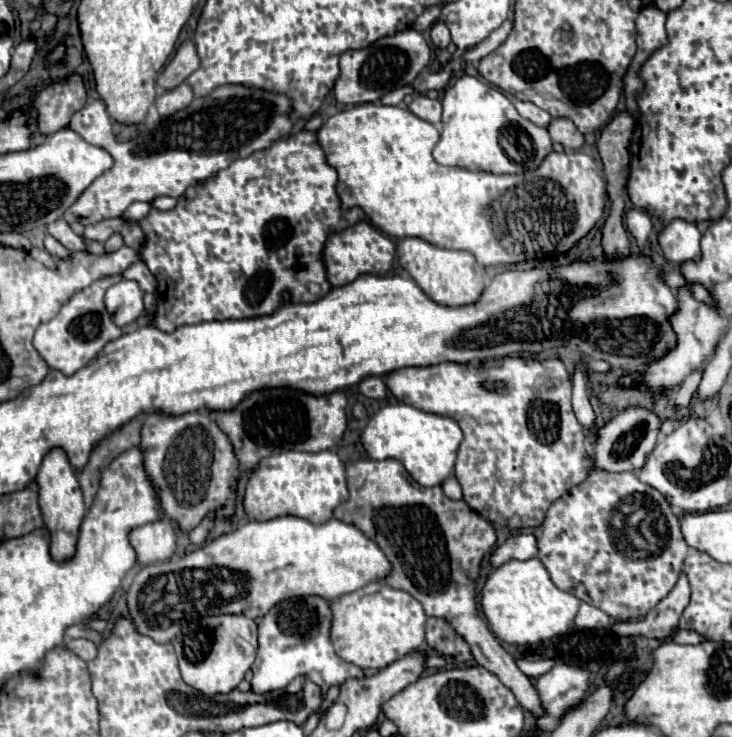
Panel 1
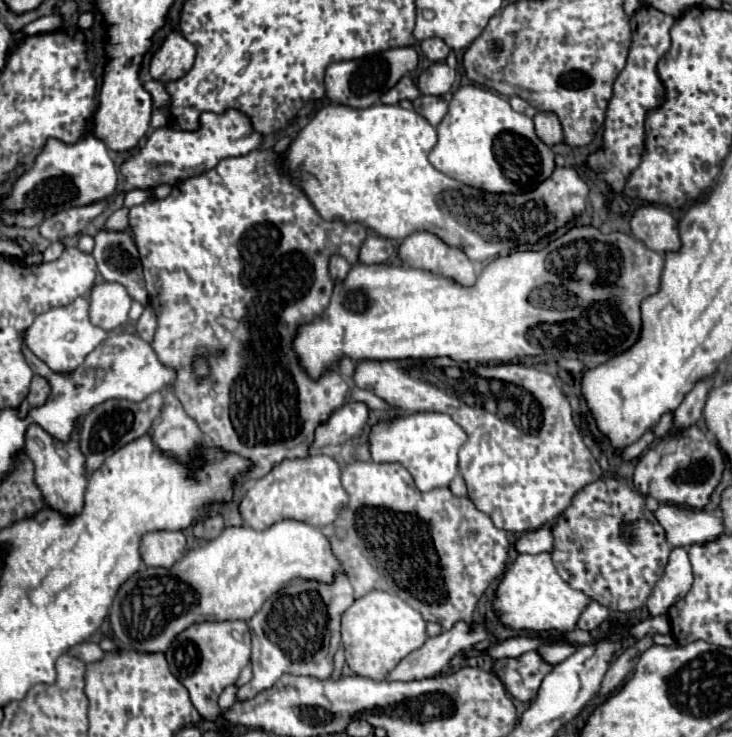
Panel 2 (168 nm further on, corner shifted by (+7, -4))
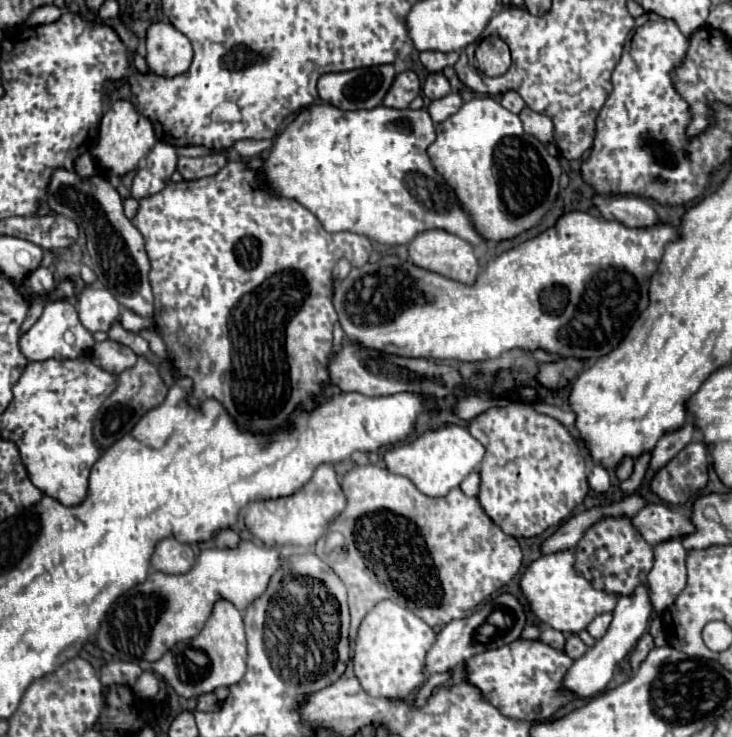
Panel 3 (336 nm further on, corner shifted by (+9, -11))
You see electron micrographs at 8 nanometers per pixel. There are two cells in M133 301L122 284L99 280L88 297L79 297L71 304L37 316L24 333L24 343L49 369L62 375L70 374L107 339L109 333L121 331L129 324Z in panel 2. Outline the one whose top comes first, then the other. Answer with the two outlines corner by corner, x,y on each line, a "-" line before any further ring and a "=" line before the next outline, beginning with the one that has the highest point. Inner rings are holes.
99,280
88,299
89,317
95,326
111,333
121,331
129,324
129,311
134,300
122,284
=
79,297
71,304
48,310
37,316
24,333
24,343
33,355
54,372
70,374
85,358
107,339
110,332
95,326
89,317
88,297

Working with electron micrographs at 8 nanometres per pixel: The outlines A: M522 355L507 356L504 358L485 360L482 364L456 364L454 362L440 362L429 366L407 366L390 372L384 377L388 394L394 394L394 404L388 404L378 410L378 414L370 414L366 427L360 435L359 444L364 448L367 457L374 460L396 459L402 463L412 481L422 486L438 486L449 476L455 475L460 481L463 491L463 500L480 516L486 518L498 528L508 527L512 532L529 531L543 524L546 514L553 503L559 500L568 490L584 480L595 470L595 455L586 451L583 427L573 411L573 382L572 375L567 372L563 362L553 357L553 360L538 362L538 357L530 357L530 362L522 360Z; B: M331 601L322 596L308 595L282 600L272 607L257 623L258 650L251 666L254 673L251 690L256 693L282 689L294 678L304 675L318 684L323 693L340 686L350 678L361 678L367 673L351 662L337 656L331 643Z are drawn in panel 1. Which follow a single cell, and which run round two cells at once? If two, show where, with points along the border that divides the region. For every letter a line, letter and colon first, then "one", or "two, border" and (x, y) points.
A: two, border (395, 401), (451, 416), (457, 422), (463, 438), (457, 447), (455, 474)
B: one

